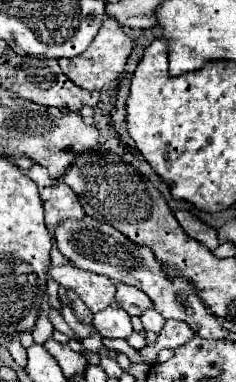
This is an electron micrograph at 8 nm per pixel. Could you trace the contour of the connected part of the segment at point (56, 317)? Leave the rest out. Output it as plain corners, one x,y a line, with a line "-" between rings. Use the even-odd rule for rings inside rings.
48,310
48,318
50,318
50,322
52,322
52,326
58,330
58,332
62,332
62,334
66,334
68,338
74,338
74,340
80,340
74,332
72,332
72,328
64,322
64,318
62,318
62,314
60,312
56,312
56,310

